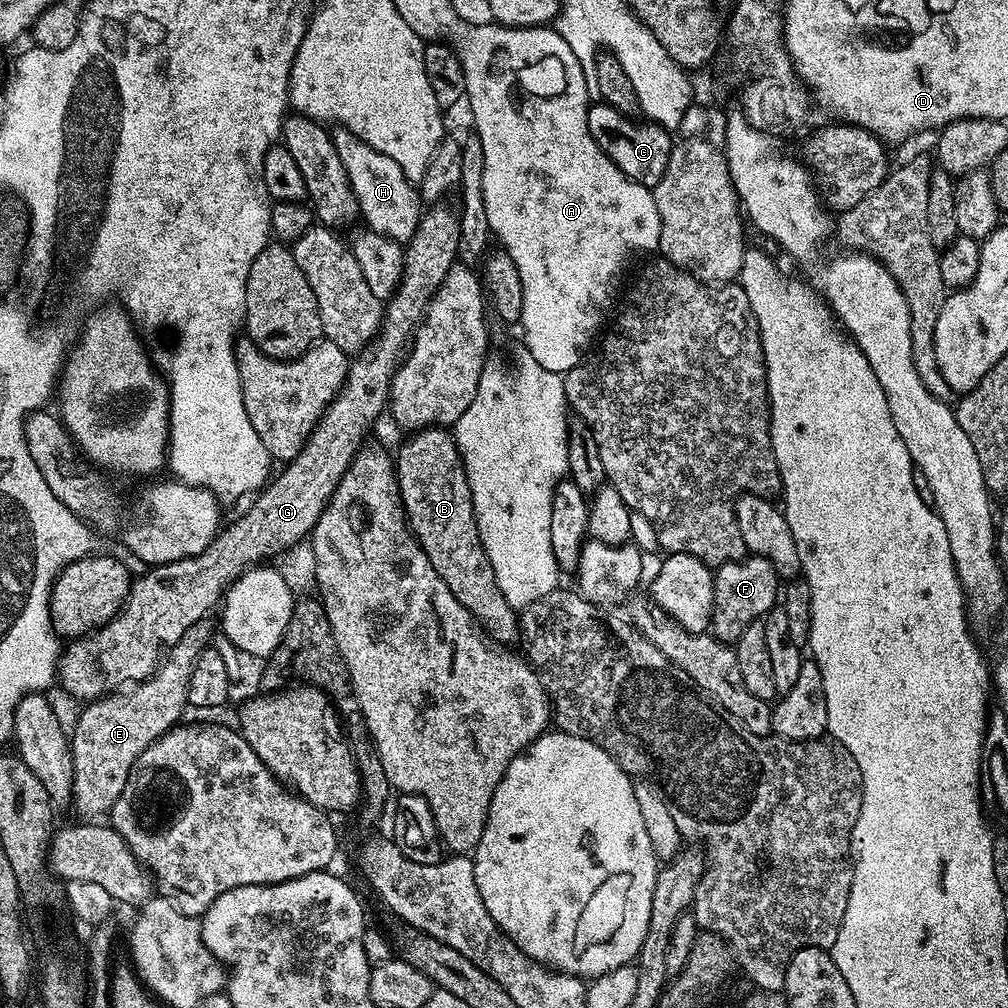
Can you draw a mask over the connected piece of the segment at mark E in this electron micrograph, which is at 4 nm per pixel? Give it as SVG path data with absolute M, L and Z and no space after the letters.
M207 623L190 626L174 647L167 649L162 663L147 680L139 681L127 690L97 698L87 705L88 709L70 728L72 751L72 798L77 817L100 818L111 813L114 802L122 794L130 778L136 759L159 736L165 736L171 728L181 723L180 715L189 707L188 683L192 663L203 652L210 640Z

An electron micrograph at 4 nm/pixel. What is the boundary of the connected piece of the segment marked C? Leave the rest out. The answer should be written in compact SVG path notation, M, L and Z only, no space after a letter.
M603 102L593 103L588 110L590 134L610 158L610 162L614 162L614 166L618 166L618 170L622 170L622 174L626 174L634 182L653 189L670 162L674 147L673 133L660 124L639 124L638 121L639 119L623 116L621 112L614 110L614 106Z

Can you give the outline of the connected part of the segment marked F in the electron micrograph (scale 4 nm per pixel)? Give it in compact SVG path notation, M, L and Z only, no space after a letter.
M748 554L743 560L727 560L714 572L711 635L717 640L734 642L750 622L761 619L765 612L777 607L781 592L781 577L777 576L774 566L766 558Z

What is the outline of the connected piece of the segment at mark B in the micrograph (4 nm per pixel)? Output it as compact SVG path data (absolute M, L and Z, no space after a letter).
M444 426L422 428L409 436L412 437L394 456L396 485L400 487L400 505L404 507L407 527L426 558L430 558L430 566L438 570L438 578L470 610L473 621L497 645L511 645L511 640L518 636L518 612L502 598L494 566L486 558L456 437Z

